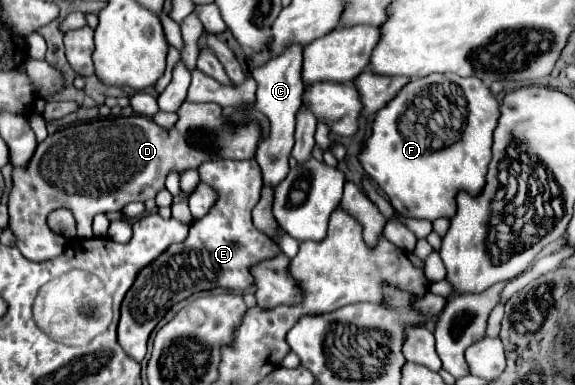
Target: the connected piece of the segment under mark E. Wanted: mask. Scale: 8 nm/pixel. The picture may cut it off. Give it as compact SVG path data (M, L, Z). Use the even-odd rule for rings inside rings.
M254 158L250 160L210 160L200 168L200 180L216 188L218 202L210 212L196 220L188 238L182 244L172 244L152 264L142 268L126 292L120 306L118 342L128 356L142 362L146 356L146 342L154 326L164 314L188 296L204 290L248 290L254 286L250 268L258 262L270 260L280 254L280 248L252 224L250 212L256 206L262 190L262 172Z

